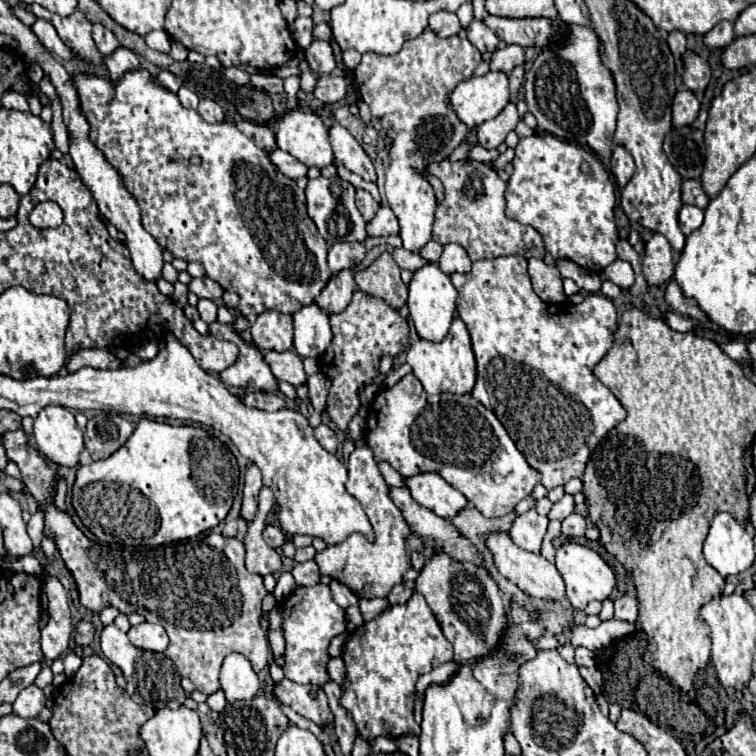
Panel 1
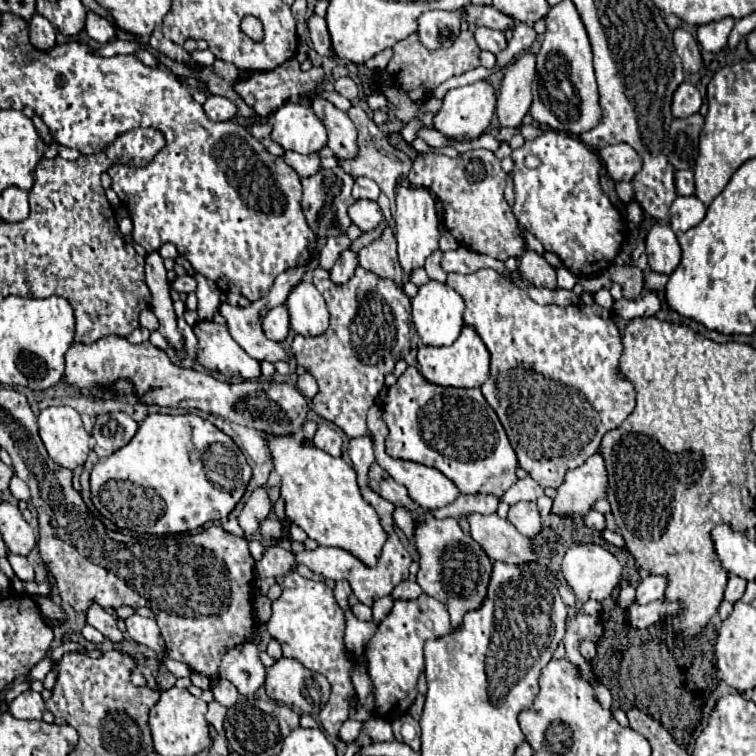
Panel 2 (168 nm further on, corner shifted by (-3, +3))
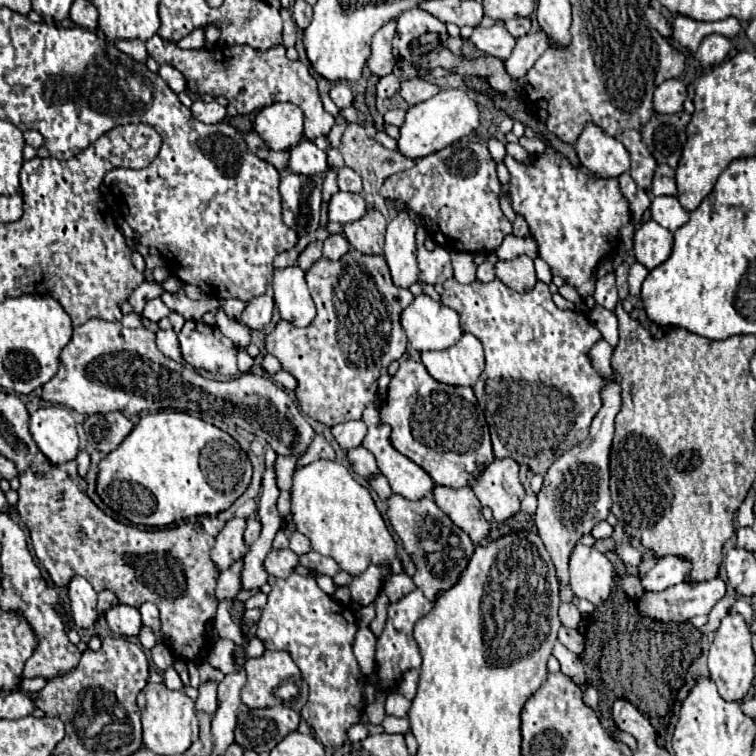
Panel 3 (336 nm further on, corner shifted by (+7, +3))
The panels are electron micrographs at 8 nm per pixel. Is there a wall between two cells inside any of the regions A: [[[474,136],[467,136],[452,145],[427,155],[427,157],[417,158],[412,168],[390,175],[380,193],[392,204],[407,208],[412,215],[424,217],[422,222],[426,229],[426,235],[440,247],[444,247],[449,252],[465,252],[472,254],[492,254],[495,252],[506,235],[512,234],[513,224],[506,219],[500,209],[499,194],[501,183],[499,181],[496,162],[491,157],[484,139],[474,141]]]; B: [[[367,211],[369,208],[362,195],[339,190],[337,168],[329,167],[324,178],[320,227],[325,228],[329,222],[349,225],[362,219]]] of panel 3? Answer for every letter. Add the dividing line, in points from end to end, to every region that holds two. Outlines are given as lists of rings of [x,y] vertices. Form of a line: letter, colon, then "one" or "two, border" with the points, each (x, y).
A: one
B: two, border (338, 189), (329, 199), (326, 207), (329, 221)

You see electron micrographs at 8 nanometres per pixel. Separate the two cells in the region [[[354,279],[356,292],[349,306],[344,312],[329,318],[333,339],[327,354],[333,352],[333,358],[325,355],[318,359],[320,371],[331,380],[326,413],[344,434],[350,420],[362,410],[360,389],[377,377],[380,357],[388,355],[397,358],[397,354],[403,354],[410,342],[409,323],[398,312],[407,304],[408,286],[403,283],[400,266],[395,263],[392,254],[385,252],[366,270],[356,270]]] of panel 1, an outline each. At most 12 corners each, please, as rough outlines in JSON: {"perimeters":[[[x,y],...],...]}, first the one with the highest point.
{"perimeters":[[[388,252],[356,270],[356,289],[399,311],[408,286]],[[356,289],[330,315],[320,356],[326,413],[344,434],[380,357],[409,345],[409,323]]]}

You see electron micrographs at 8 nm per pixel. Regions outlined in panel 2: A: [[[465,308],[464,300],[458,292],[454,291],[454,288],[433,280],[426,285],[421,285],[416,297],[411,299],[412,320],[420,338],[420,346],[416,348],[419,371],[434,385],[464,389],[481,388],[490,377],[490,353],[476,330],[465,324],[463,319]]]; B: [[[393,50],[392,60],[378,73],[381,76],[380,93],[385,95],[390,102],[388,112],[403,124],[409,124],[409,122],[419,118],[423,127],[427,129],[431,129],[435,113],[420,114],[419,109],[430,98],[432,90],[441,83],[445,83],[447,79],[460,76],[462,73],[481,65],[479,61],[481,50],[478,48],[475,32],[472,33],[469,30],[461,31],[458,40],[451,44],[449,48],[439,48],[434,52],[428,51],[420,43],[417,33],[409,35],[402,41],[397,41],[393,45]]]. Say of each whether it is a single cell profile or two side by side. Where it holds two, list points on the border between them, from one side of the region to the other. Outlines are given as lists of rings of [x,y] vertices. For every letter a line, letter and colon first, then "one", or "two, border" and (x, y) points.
A: two, border (465, 324), (461, 328), (459, 335), (450, 344), (441, 346), (420, 344)
B: one

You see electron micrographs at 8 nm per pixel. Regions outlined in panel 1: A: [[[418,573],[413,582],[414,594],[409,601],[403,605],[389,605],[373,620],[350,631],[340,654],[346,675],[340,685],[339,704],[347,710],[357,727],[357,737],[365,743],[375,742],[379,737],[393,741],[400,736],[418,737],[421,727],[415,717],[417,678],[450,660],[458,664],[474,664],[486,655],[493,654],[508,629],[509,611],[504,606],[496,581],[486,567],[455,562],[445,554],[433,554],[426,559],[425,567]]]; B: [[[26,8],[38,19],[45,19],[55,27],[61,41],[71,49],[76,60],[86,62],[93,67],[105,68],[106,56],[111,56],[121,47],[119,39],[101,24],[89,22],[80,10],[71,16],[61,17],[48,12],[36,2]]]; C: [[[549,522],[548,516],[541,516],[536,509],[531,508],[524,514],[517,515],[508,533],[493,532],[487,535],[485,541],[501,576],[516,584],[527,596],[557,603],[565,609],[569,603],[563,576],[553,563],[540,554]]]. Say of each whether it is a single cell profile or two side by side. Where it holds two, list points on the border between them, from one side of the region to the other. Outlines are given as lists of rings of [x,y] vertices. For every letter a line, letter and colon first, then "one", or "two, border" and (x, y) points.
A: two, border (414, 591), (418, 591), (424, 597), (440, 630), (453, 648), (454, 659)
B: two, border (93, 25), (91, 28), (92, 40), (96, 48), (105, 57)
C: two, border (508, 532), (510, 539), (516, 545), (539, 553)

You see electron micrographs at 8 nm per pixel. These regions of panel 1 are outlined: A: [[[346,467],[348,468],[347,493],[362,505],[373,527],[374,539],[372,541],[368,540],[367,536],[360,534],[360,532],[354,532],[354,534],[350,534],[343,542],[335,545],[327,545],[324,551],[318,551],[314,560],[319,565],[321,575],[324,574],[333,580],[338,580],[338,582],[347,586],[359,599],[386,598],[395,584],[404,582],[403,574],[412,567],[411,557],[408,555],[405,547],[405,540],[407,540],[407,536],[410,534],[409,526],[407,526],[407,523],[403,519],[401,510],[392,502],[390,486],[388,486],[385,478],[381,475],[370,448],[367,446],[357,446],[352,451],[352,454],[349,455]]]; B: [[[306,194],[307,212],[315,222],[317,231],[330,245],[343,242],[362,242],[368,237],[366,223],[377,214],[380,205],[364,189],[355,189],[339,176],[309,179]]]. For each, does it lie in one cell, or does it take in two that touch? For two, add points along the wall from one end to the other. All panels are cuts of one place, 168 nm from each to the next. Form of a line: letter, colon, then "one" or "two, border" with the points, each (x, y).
A: one
B: two, border (356, 189), (355, 205), (365, 223)

